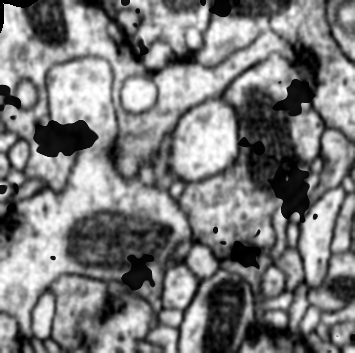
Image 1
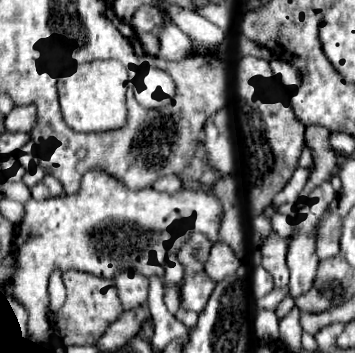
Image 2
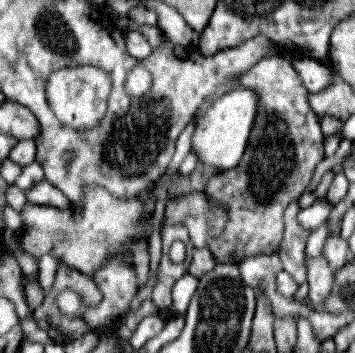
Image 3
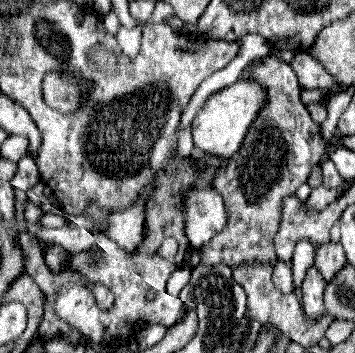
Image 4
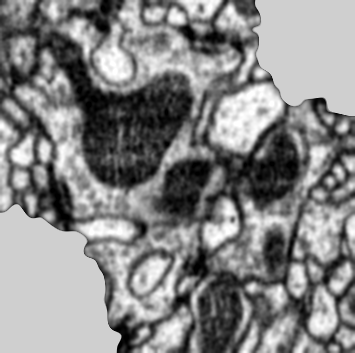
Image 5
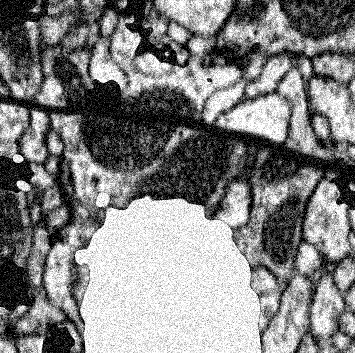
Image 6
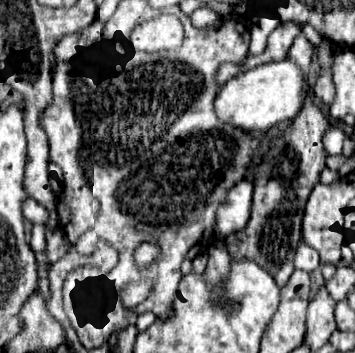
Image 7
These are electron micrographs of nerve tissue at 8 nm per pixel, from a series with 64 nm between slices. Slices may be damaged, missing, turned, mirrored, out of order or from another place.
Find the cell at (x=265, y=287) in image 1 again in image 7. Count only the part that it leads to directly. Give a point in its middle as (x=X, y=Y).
(x=306, y=259)

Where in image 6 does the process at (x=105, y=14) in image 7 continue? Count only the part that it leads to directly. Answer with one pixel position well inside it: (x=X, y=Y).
(x=109, y=20)

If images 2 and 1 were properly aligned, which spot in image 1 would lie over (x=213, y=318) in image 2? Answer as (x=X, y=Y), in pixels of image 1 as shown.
(x=197, y=318)

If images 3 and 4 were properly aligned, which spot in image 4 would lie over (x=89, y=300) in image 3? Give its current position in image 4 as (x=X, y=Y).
(x=98, y=305)

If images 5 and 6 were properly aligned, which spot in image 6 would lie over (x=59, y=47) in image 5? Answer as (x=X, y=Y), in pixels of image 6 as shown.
(x=55, y=61)

